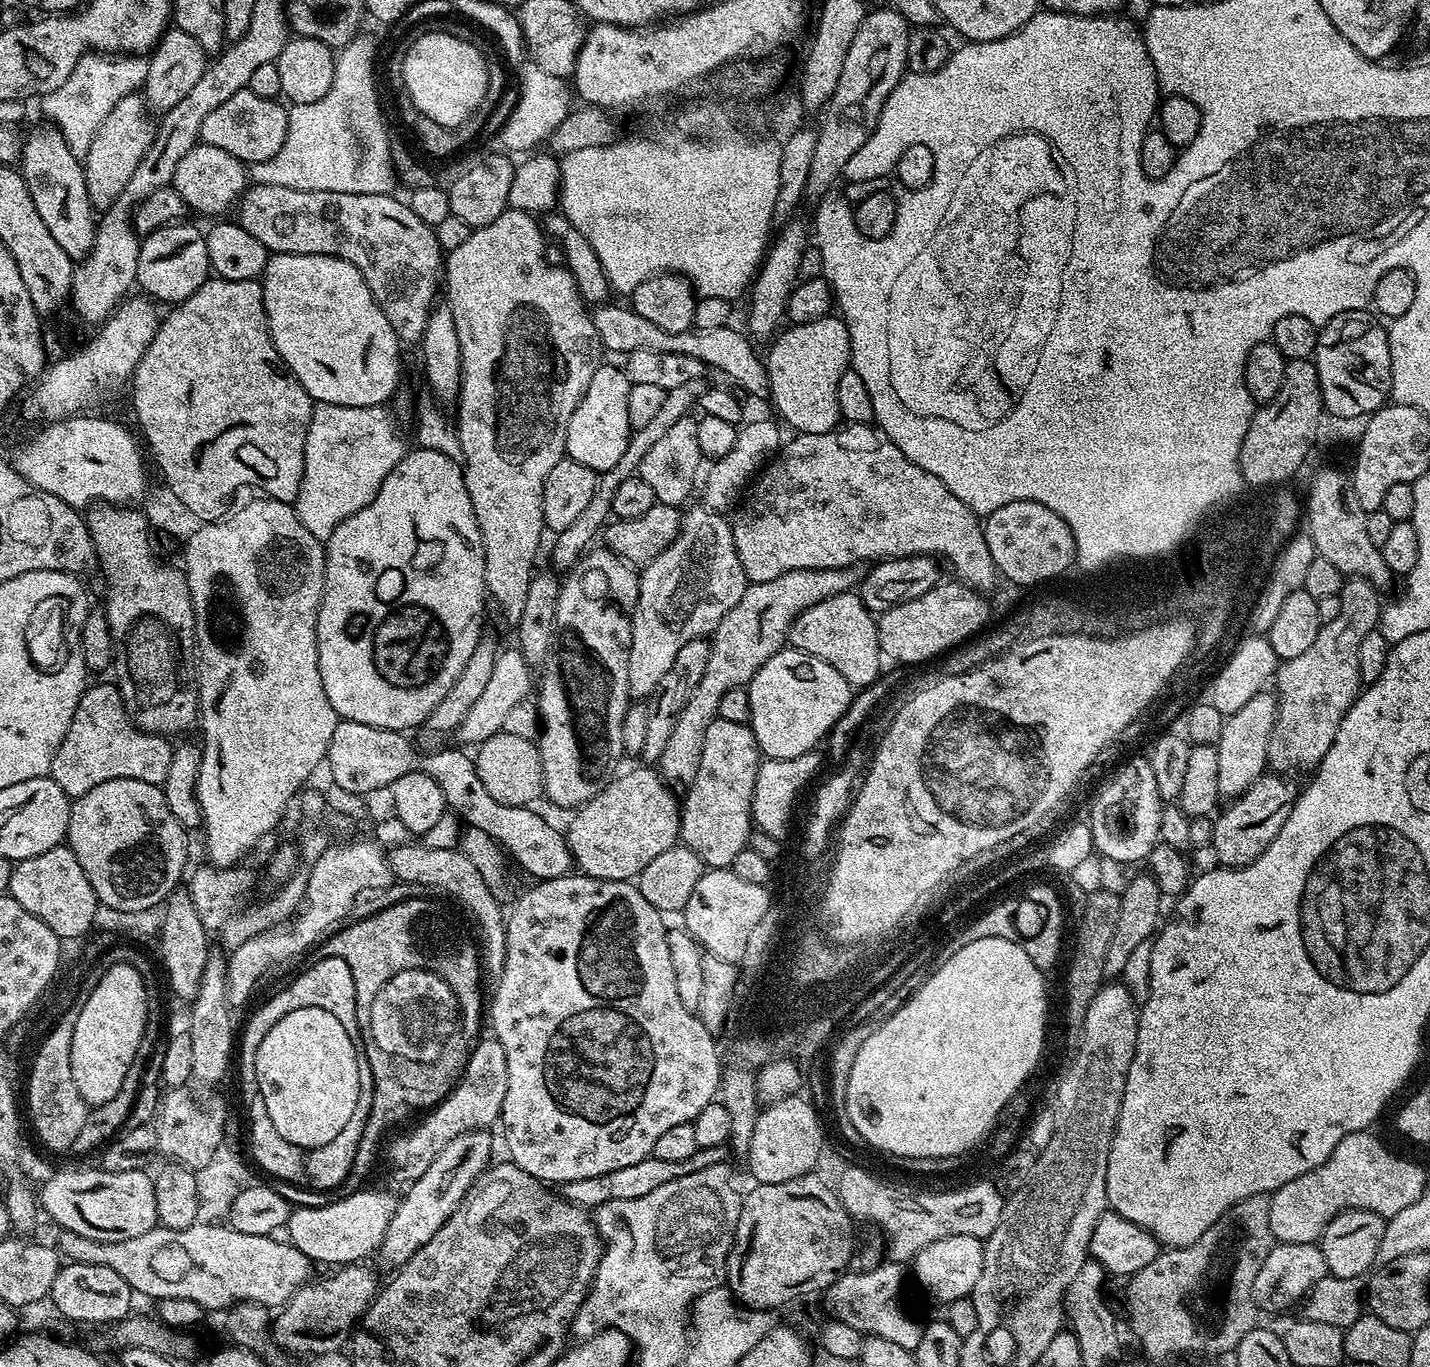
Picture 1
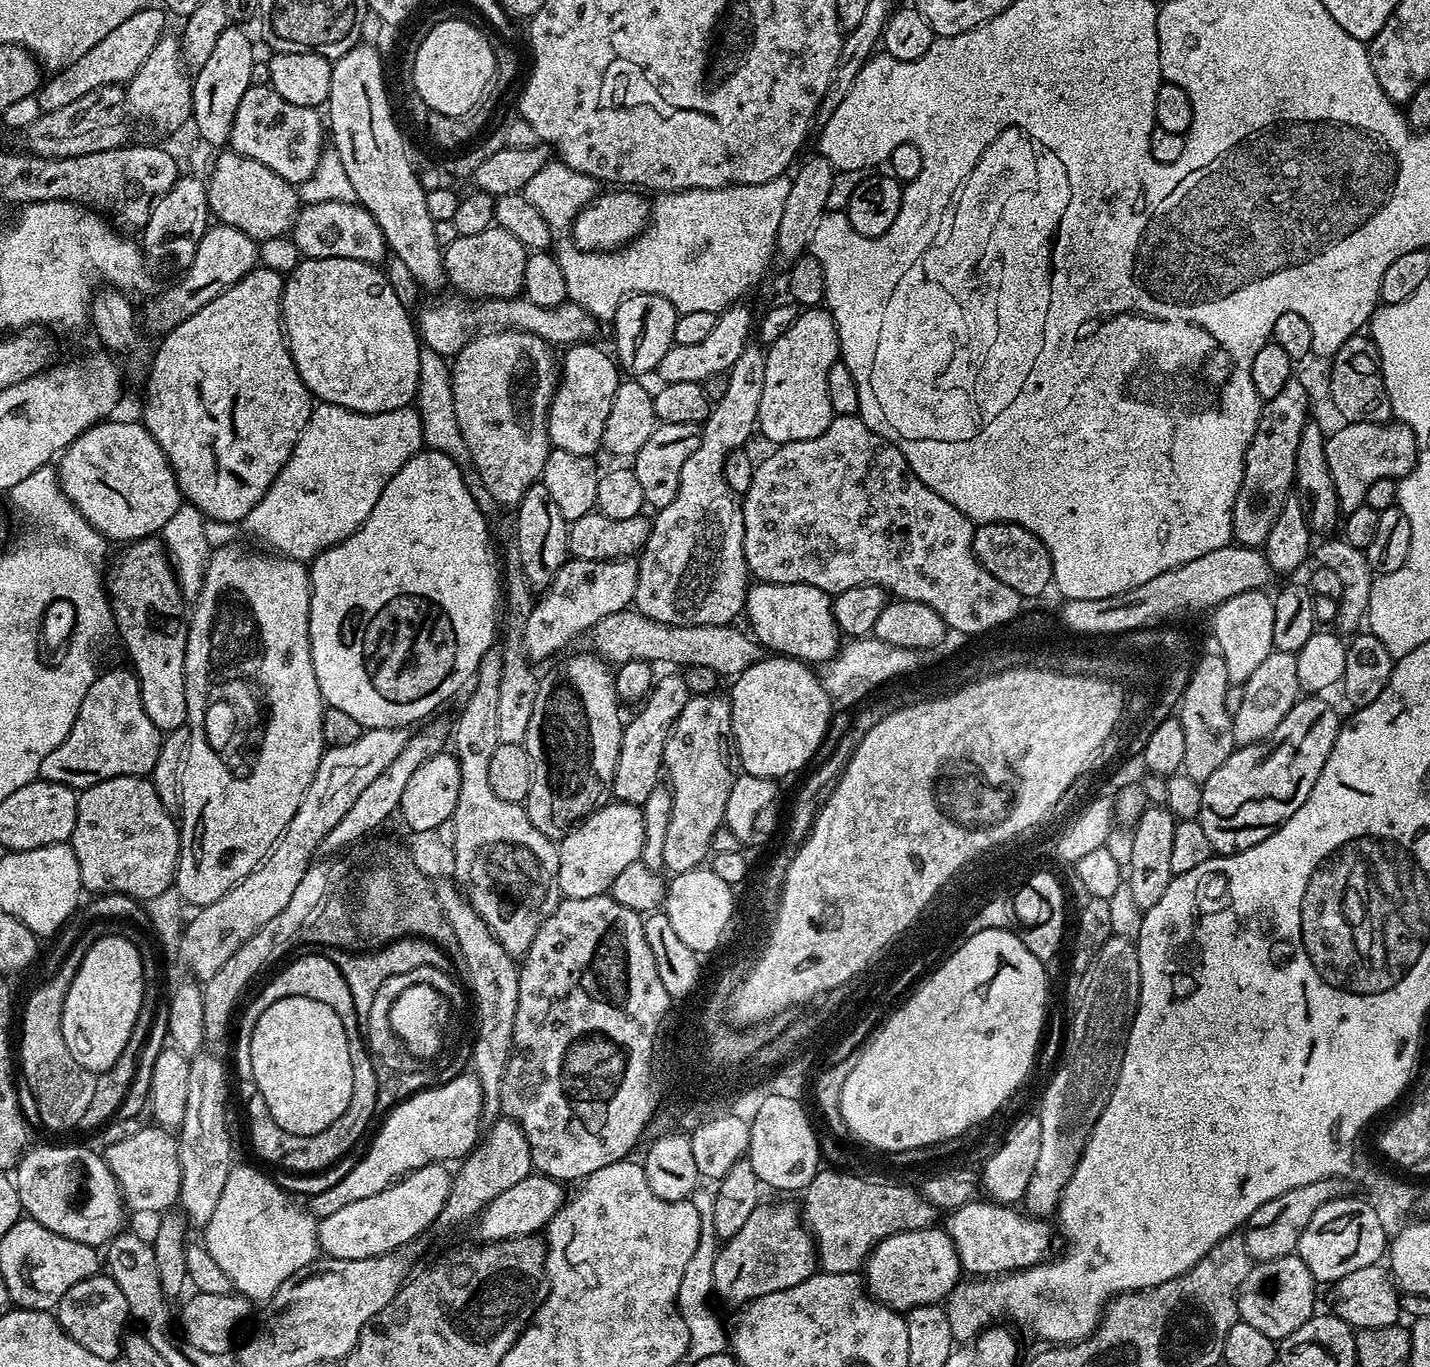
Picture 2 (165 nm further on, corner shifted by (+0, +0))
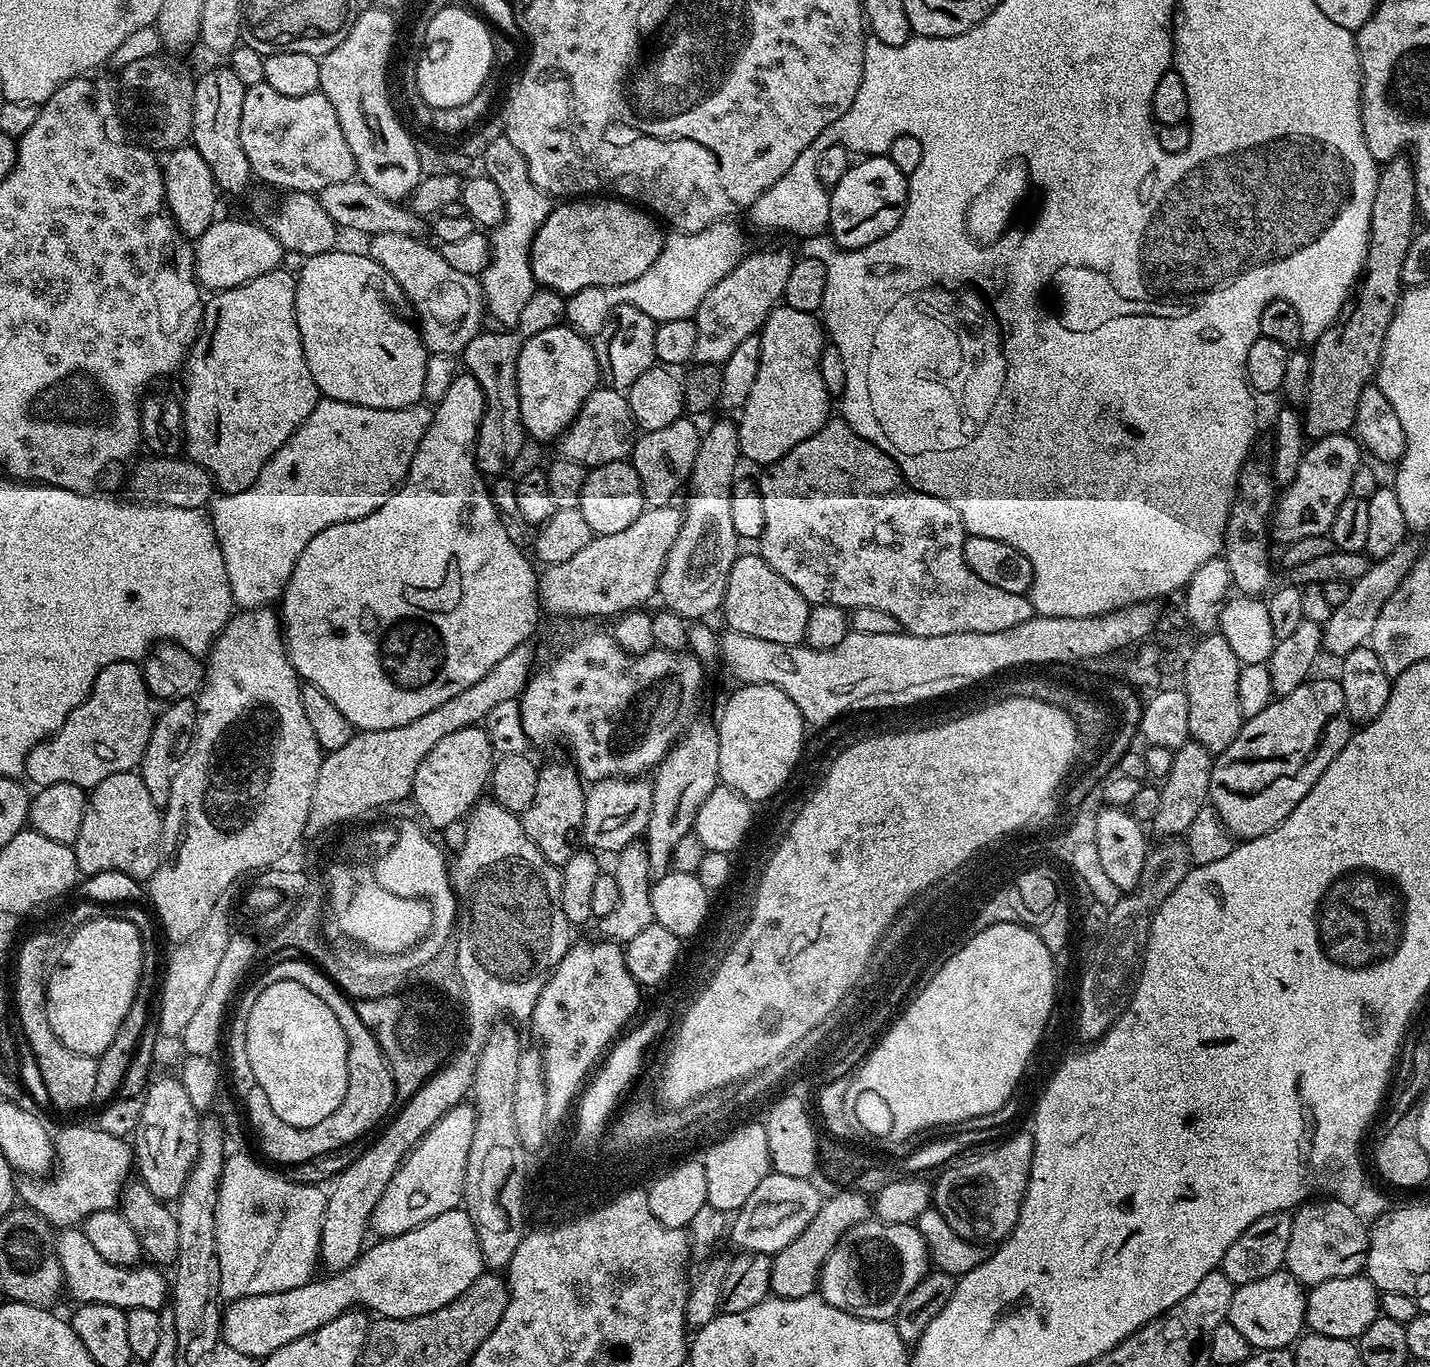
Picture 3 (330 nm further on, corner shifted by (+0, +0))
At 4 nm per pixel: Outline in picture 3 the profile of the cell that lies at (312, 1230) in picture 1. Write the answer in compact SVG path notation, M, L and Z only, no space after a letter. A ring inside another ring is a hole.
M465 1102L454 1106L429 1130L412 1149L407 1160L390 1178L382 1198L372 1210L371 1231L377 1237L406 1234L422 1226L438 1214L460 1208L464 1199L466 1158L470 1154L470 1142L474 1142L476 1109Z

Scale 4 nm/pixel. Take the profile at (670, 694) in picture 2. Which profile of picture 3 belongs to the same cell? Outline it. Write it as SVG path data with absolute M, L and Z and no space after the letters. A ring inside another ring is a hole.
M644 778L597 780L584 797L584 830L582 840L593 853L621 852L632 840L639 840L648 831L652 786Z

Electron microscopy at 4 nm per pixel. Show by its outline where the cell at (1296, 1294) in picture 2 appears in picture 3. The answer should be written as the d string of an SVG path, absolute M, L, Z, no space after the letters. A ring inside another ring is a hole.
M1286 1270L1266 1274L1266 1278L1258 1278L1258 1282L1239 1285L1233 1291L1227 1323L1232 1324L1234 1330L1238 1330L1238 1334L1242 1334L1242 1338L1246 1338L1246 1342L1252 1344L1253 1349L1286 1348L1295 1345L1305 1331L1304 1315L1307 1301L1305 1285L1295 1280Z

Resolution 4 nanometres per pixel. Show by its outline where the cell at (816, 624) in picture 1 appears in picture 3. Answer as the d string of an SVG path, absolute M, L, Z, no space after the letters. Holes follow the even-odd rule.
M758 554L737 555L726 582L726 594L722 605L724 620L733 632L750 634L753 638L767 638L770 642L798 644L806 634L806 618L810 607L806 598L782 578Z

